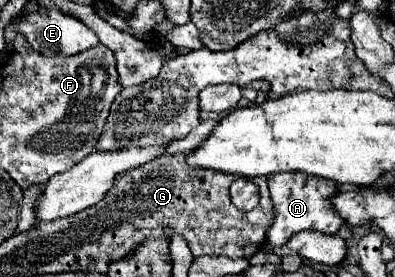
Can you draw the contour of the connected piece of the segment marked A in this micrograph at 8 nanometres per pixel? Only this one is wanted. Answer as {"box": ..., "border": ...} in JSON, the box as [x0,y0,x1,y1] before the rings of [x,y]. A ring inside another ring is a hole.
{"box":[267,173,341,247],"border":[[[271,173],[267,175],[267,185],[273,199],[273,225],[269,229],[267,243],[275,247],[283,247],[293,233],[303,229],[313,229],[321,233],[337,233],[341,227],[341,219],[333,213],[331,197],[337,193],[337,185],[325,181],[321,177],[309,177],[305,173]]]}

